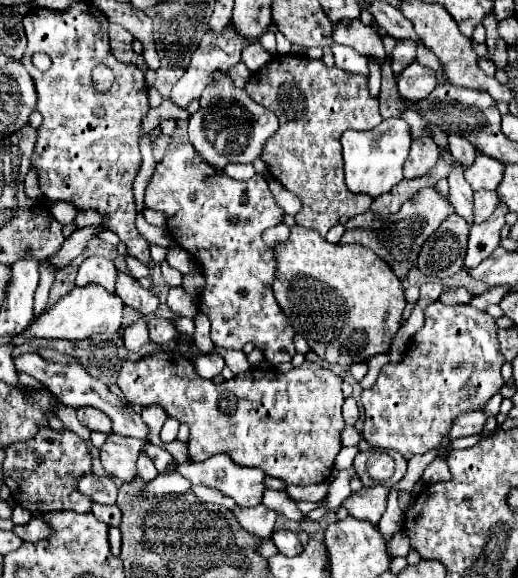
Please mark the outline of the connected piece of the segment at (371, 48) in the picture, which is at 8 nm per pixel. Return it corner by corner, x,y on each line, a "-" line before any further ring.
343,20
333,26
333,42
355,48
363,56
375,56
383,64
385,50
375,28
361,24
361,20

